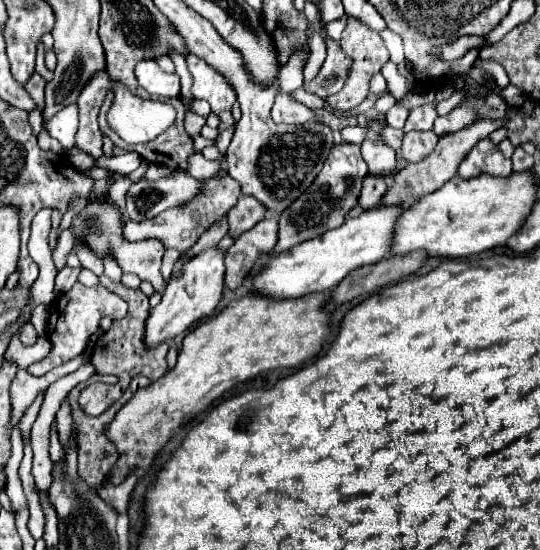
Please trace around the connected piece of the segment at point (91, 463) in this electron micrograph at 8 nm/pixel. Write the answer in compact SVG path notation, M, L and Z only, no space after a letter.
M94 374L88 382L82 382L82 384L78 384L78 388L72 388L72 392L70 392L70 404L72 404L72 418L74 418L74 426L78 428L78 444L80 444L80 474L82 474L82 478L90 484L90 486L102 486L104 484L104 480L106 480L106 476L108 476L108 470L112 468L112 464L118 460L118 452L116 452L116 448L114 448L114 444L106 438L106 434L104 434L104 428L108 426L108 422L116 416L116 412L132 398L132 394L136 392L136 390L140 390L140 388L144 388L144 386L148 386L150 384L150 380L146 378L146 376L134 376L132 378L132 382L130 382L130 386L128 386L128 390L124 392L124 396L114 404L114 406L110 406L110 410L106 412L106 414L102 414L102 416L98 416L98 418L88 418L86 414L84 414L84 410L80 408L80 404L78 404L78 396L80 396L80 390L82 388L86 388L88 384L92 384L92 382L106 382L108 380L108 376L98 376L98 374Z

